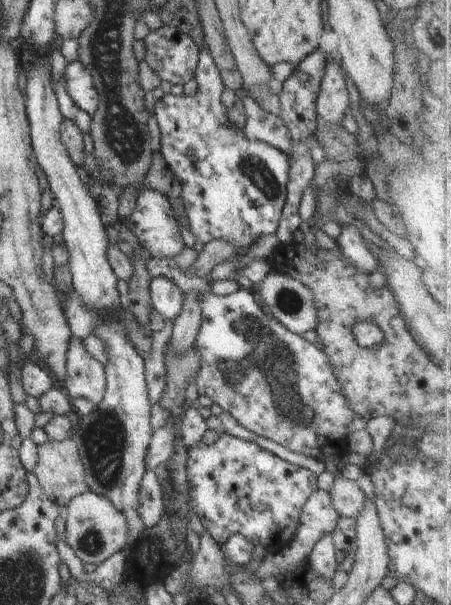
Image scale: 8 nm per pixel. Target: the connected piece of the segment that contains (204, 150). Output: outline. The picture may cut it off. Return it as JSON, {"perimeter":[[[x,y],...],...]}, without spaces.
{"perimeter":[[[199,48],[199,54],[195,70],[195,79],[199,84],[196,94],[168,94],[156,99],[154,114],[160,128],[159,152],[180,182],[180,198],[194,238],[204,245],[212,240],[226,240],[241,251],[246,251],[260,236],[274,236],[277,233],[287,195],[289,156],[262,140],[248,140],[243,130],[230,123],[227,110],[222,104],[222,94],[226,88],[222,84],[220,72],[208,49]]]}

